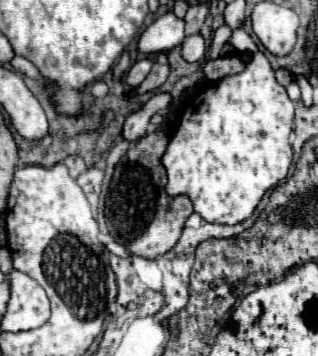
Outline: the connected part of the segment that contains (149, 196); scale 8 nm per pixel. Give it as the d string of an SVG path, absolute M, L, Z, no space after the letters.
M162 126L144 136L138 144L130 144L130 150L114 170L110 192L106 196L108 230L112 238L122 244L132 256L156 258L172 250L184 230L184 222L194 212L188 196L172 198L164 190L166 174L160 158L166 150L166 144L168 134Z

